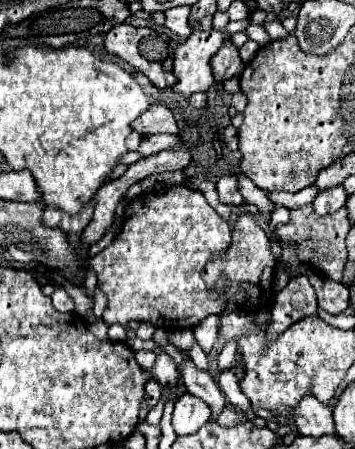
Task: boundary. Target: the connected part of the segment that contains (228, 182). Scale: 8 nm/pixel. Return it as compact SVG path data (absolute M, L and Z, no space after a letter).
M230 174L222 176L216 184L216 190L218 190L222 204L228 204L228 206L242 204L242 194L238 192L238 180L234 180L234 176L230 176Z

